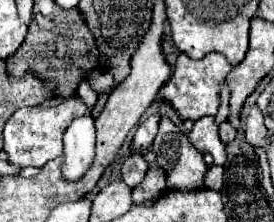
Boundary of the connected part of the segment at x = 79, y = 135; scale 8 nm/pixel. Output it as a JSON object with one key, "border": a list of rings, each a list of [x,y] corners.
{"border":[[[91,106],[83,116],[77,116],[63,136],[65,162],[63,176],[67,180],[77,180],[91,166],[95,156],[95,120],[91,116]]]}

